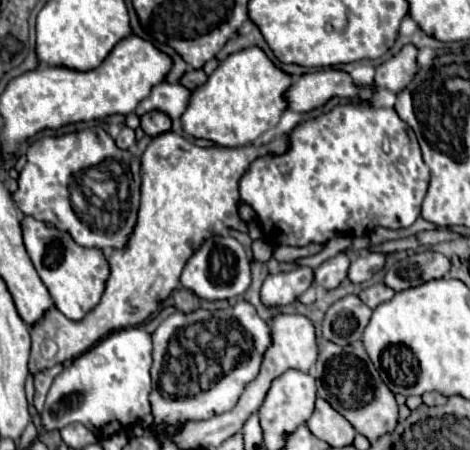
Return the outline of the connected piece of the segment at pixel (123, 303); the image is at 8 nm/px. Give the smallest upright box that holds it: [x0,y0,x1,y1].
[30,132,290,372]

